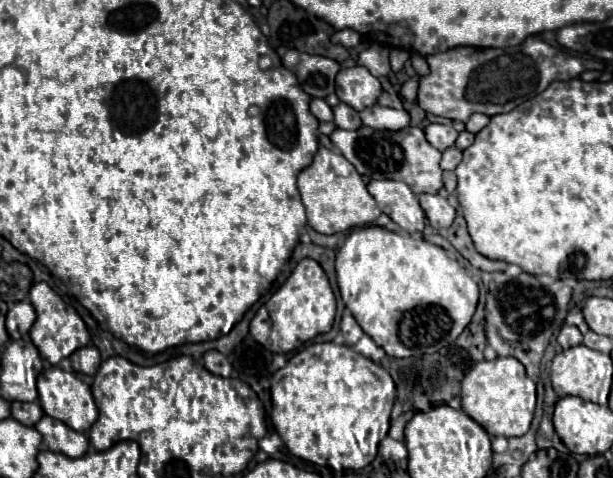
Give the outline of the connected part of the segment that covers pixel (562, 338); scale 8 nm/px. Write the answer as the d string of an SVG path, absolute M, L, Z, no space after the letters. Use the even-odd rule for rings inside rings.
M565 324L565 326L561 328L559 336L557 336L557 342L561 344L561 348L577 346L577 344L581 344L581 340L583 340L583 336L581 336L579 328L577 328L577 326L569 326L569 324Z

